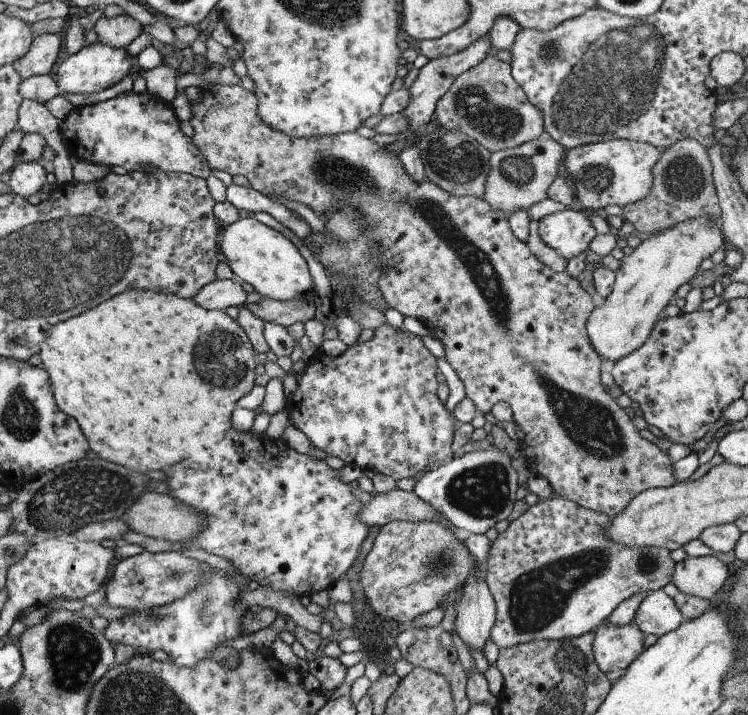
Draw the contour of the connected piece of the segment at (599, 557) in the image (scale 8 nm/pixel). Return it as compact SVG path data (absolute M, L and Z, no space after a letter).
M555 495L549 499L541 498L536 504L529 506L525 512L511 521L503 532L497 534L496 539L487 551L487 570L484 577L485 584L487 584L487 588L494 600L495 622L493 622L493 626L491 626L489 636L495 643L495 646L498 648L509 648L509 646L517 646L517 644L531 642L531 640L577 638L577 636L581 636L581 634L585 634L585 632L599 628L602 622L608 618L609 614L611 614L611 612L615 610L615 607L621 604L623 600L635 596L637 592L643 592L643 594L645 594L659 590L665 586L665 584L671 582L675 562L670 560L669 550L657 546L633 546L633 548L627 548L627 546L615 544L615 542L611 542L611 540L603 534L603 528L607 528L609 522L611 522L611 518L606 514L587 510L575 504L575 502L571 502L571 500L565 500L565 498Z

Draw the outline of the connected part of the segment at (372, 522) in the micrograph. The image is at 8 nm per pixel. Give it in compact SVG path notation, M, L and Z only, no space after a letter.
M392 489L385 493L377 493L369 502L361 505L357 518L367 526L383 526L391 521L435 522L445 530L453 530L455 526L441 518L429 504L419 500L412 491Z

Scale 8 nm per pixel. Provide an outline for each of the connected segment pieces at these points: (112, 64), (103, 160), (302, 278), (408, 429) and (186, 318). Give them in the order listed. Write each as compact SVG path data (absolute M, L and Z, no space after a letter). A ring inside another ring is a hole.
M101 42L85 44L81 50L68 56L57 66L57 72L55 72L57 80L55 82L59 93L93 94L93 92L99 92L99 90L113 86L127 76L134 62L134 57L129 55L125 48L113 48L113 46L107 46Z
M121 93L113 98L90 105L75 107L64 119L60 120L60 135L65 141L69 156L79 161L101 166L121 166L131 171L165 171L187 173L191 176L206 179L210 174L208 164L200 150L179 129L171 105L149 93Z
M253 216L220 228L218 251L231 272L245 284L249 284L259 296L278 301L311 298L313 280L307 264L297 248L281 232L275 231Z
M388 322L381 324L379 328L375 328L373 331L371 339L364 342L359 341L358 344L347 347L342 354L336 357L329 357L319 349L313 352L313 357L298 374L297 388L286 398L284 410L288 414L288 420L292 426L297 428L299 432L303 432L303 436L306 436L307 440L315 448L323 450L327 457L337 457L345 462L345 465L360 468L361 471L375 470L375 472L391 476L395 481L399 480L399 478L411 478L417 472L421 472L425 466L429 466L429 464L442 465L445 460L449 460L454 456L451 441L453 440L453 431L457 422L455 418L451 418L451 414L443 408L441 401L437 398L436 388L438 383L435 381L435 373L438 372L438 369L436 358L423 346L421 338L404 330L403 327L397 332L397 330L391 328Z
M143 288L125 290L117 296L101 302L101 304L77 314L77 316L69 317L67 320L49 326L45 330L45 338L39 342L38 354L43 369L47 372L54 401L61 412L77 422L77 426L86 438L88 448L93 450L100 459L141 474L151 472L151 470L153 472L155 470L163 471L167 466L179 464L187 456L209 449L210 445L219 442L233 425L231 412L236 408L235 402L241 396L245 396L254 385L253 380L256 376L254 371L257 361L247 335L236 320L231 319L225 311L207 310L207 308L195 304L192 298L181 298L174 294L163 294L153 290L143 290Z

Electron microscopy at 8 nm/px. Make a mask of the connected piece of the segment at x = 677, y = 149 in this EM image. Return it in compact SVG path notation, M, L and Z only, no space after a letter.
M683 139L661 150L661 156L651 170L653 180L649 194L633 204L620 207L622 220L631 223L634 234L639 237L651 236L673 228L679 222L701 216L709 216L713 222L717 222L720 208L715 196L711 162L705 149L693 139Z

